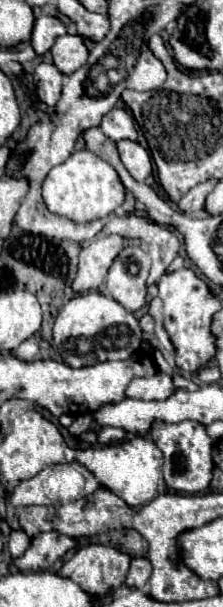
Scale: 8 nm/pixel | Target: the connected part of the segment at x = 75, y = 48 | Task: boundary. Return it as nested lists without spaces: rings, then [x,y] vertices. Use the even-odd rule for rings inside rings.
[[[63,35],[55,41],[51,47],[53,53],[53,65],[63,73],[69,75],[83,67],[89,57],[89,49],[85,45],[85,39],[81,35]]]

